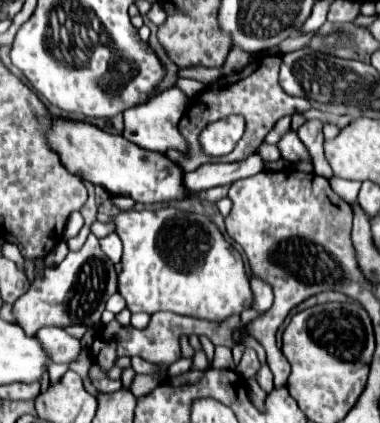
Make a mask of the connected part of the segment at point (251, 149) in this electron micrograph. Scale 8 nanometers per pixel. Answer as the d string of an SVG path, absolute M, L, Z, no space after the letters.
M258 56L256 60L248 62L242 70L230 74L230 76L222 76L218 78L214 84L206 86L198 96L194 96L190 100L190 106L186 110L186 114L180 120L180 132L184 138L188 138L190 144L190 154L182 156L176 150L168 150L166 156L178 164L184 172L192 172L198 166L212 162L212 156L204 154L202 146L200 146L200 132L204 126L208 126L210 122L218 120L218 118L226 118L230 114L240 114L246 120L246 130L244 136L238 140L238 144L234 146L234 150L226 156L216 156L214 162L240 162L252 154L256 154L256 150L260 148L260 144L264 142L266 134L272 130L272 126L282 118L282 116L292 116L296 112L304 112L310 110L310 102L306 102L306 98L296 98L286 94L280 84L278 84L278 70L280 70L280 62L282 56Z

